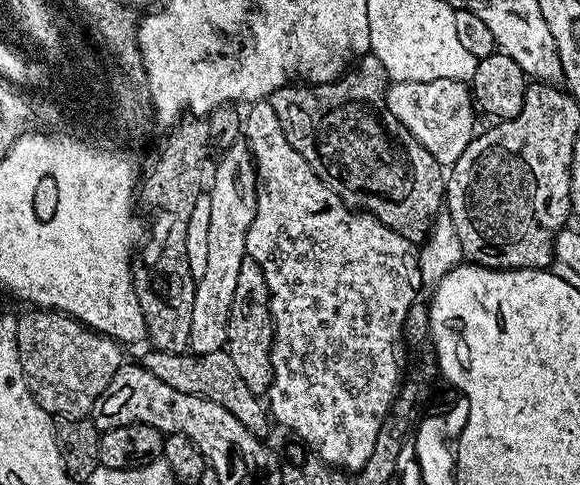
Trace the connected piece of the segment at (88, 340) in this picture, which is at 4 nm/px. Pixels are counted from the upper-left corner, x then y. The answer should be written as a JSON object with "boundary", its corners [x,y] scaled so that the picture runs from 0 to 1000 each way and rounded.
{"boundary":[[[48,637],[41,652],[36,647],[28,662],[28,701],[31,703],[31,728],[38,744],[41,784],[59,819],[59,827],[66,827],[66,835],[72,843],[79,843],[84,856],[103,864],[141,864],[157,858],[162,827],[169,827],[169,819],[176,819],[176,802],[183,802],[183,794],[190,794],[190,777],[197,777],[197,769],[203,769],[203,761],[212,757],[217,746],[217,734],[207,726],[212,724],[209,709],[202,707],[198,699],[190,699],[183,691],[171,691],[167,682],[153,682],[133,658],[124,658],[119,649],[107,649],[93,637]]]}

